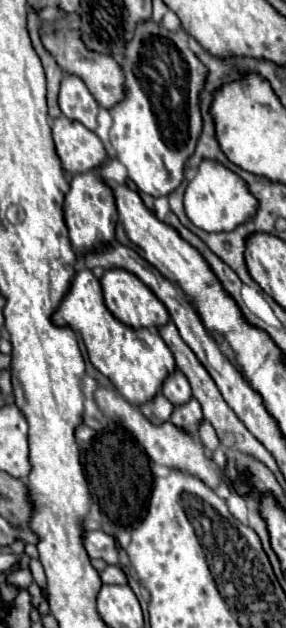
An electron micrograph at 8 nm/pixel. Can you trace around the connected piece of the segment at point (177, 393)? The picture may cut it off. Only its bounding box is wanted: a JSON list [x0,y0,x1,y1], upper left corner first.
[162,369,192,405]

